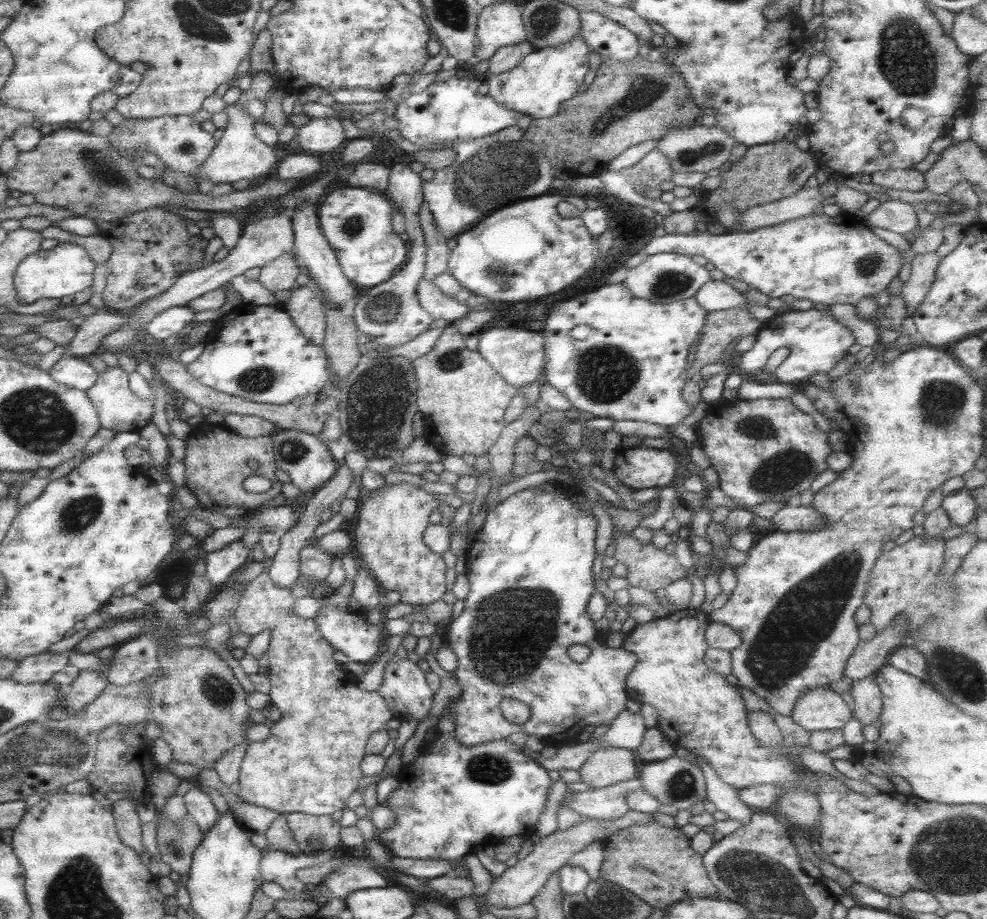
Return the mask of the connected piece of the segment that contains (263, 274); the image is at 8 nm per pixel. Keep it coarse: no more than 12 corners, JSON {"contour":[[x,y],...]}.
{"contour":[[285,253],[260,269],[258,282],[271,293],[298,286],[303,271]]}

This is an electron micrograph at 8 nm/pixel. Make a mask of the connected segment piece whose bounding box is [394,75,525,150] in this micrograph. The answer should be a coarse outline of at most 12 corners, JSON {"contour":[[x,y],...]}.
{"contour":[[453,76],[411,93],[394,117],[404,140],[452,149],[525,117]]}

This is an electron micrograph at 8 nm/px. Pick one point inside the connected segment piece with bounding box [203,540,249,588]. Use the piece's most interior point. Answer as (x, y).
(220, 566)

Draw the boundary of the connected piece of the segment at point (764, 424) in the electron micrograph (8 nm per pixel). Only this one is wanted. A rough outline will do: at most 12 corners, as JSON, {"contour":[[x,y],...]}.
{"contour":[[790,398],[712,405],[694,429],[738,506],[797,502],[827,433]]}

